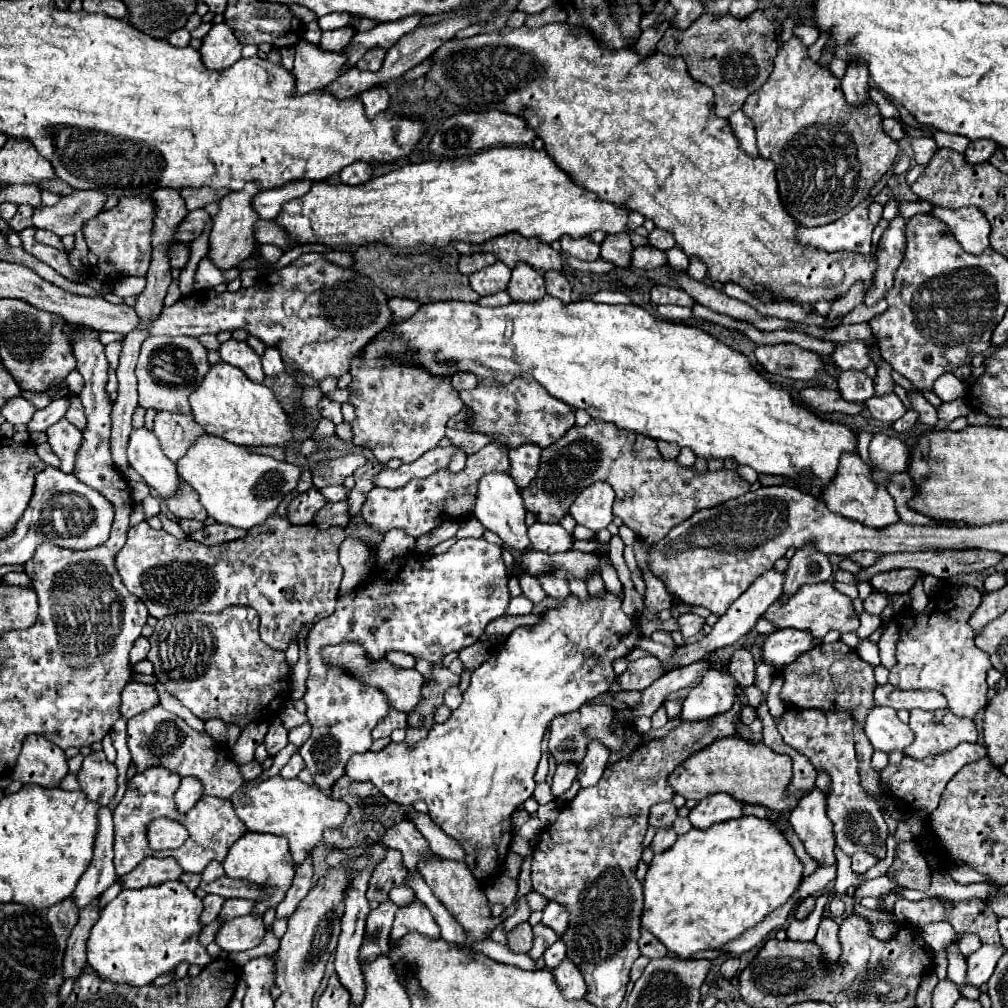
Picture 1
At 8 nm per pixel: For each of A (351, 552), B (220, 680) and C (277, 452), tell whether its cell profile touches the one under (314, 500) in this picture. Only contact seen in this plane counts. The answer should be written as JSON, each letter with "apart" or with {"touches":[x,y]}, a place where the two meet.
{"A":"apart","B":"apart","C":"apart"}

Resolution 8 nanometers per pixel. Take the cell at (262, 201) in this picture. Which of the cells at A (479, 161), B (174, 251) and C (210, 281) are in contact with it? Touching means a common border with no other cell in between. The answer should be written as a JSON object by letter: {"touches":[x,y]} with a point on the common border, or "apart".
{"A":{"touches":[292,198]},"B":"apart","C":"apart"}

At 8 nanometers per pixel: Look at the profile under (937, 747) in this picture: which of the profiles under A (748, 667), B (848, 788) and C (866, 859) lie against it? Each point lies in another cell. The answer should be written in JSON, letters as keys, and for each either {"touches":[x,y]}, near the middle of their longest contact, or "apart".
{"A":"apart","B":"apart","C":"apart"}

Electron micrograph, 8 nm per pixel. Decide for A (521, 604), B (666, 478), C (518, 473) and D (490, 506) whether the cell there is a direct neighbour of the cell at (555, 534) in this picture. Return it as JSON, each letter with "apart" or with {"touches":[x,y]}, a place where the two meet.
{"A":"apart","B":{"touches":[548,523]},"C":"apart","D":{"touches":[528,537]}}

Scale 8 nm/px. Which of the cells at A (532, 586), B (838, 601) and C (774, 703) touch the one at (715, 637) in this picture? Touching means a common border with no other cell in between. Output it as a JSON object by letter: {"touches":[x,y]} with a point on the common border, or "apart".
{"A":"apart","B":{"touches":[768,607]},"C":"apart"}

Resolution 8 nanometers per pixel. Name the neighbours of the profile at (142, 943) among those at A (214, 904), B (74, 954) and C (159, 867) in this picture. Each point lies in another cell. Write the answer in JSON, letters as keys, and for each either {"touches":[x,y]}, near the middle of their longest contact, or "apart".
{"A":{"touches":[201,913]},"B":{"touches":[88,936]},"C":{"touches":[150,885]}}

